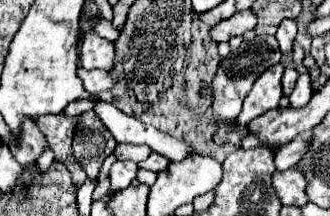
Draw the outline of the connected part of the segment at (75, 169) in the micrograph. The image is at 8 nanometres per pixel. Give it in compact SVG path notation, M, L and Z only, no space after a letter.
M45 115L41 119L37 119L37 127L41 129L41 133L45 133L49 147L55 153L55 161L61 161L67 165L67 169L71 171L73 183L81 185L85 181L85 171L77 165L75 157L73 157L73 135L77 129L79 117L67 117L67 115Z

